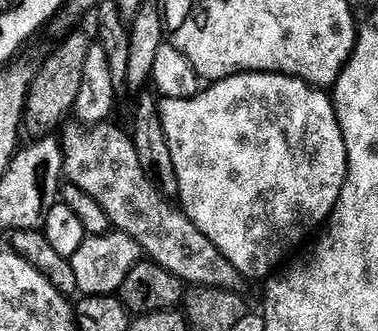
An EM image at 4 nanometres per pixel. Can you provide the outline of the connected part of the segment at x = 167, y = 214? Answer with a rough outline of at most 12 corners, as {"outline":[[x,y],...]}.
{"outline":[[112,122],[63,129],[67,183],[185,285],[240,271],[138,162]]}

